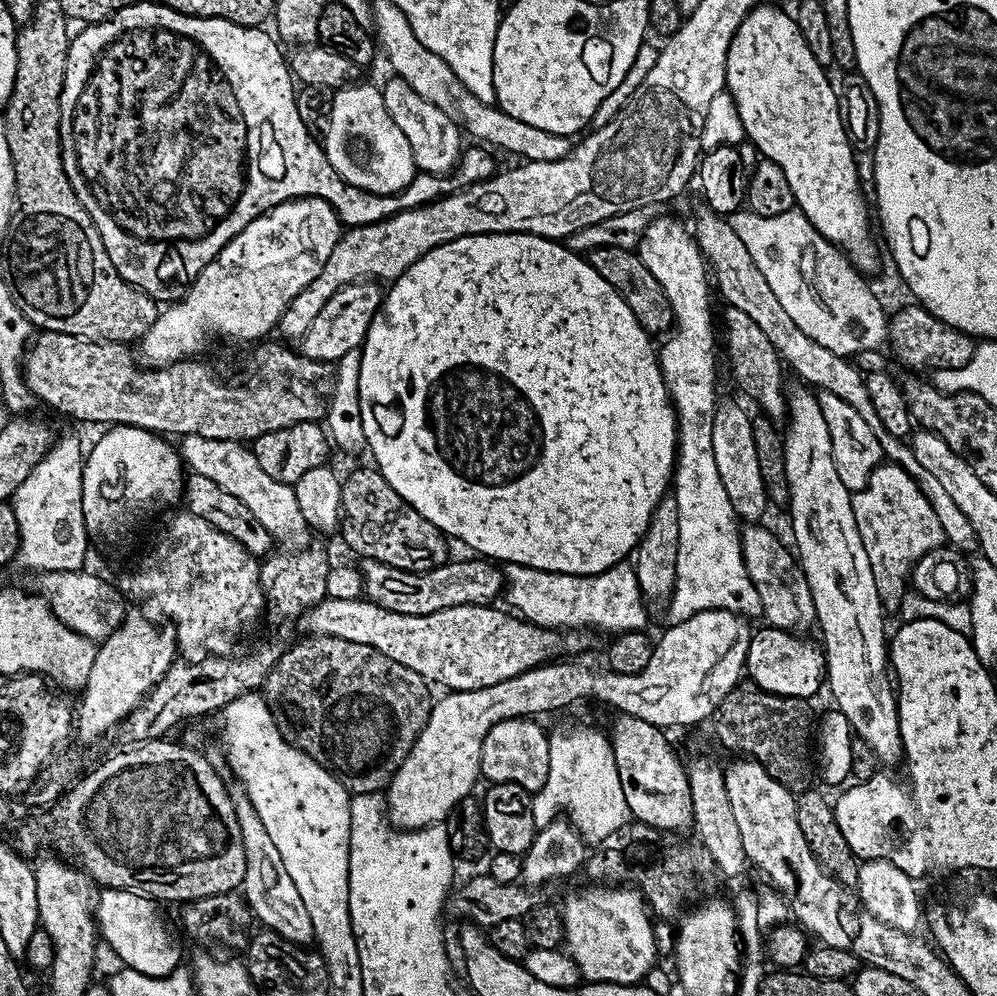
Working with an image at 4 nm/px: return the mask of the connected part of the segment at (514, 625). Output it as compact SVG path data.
M325 598L304 613L302 623L304 632L314 636L328 635L372 646L394 662L414 670L424 681L441 684L444 690L454 692L473 692L506 682L526 670L563 657L560 656L563 652L584 652L592 644L587 631L539 628L511 611L503 612L496 607L467 604L415 616L386 610L367 598Z

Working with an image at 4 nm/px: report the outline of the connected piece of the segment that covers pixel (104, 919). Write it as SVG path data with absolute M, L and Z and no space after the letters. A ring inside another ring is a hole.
M105 888L99 893L96 906L98 936L113 948L123 967L133 968L147 976L168 976L181 967L182 960L171 934L164 929L164 920L156 908L159 908L157 901L151 900L149 896Z

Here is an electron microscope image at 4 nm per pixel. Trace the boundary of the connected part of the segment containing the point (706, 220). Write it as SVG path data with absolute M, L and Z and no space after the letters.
M701 208L695 211L694 226L692 224L692 234L696 243L702 251L702 255L709 264L714 286L716 286L724 298L725 302L735 313L741 314L747 321L757 323L761 327L770 344L774 346L785 365L788 365L803 379L803 383L817 388L819 391L830 392L838 395L844 401L854 406L858 414L865 419L870 426L875 437L878 438L881 453L893 464L902 466L912 477L916 479L916 484L925 494L927 501L934 509L934 514L938 517L938 522L942 525L942 530L947 543L953 548L959 549L965 554L973 553L979 547L976 539L976 532L973 524L969 522L962 510L959 510L957 503L954 502L950 494L942 487L942 482L934 477L934 474L924 470L918 458L914 457L913 450L909 443L904 443L899 439L900 436L892 434L886 430L882 420L876 413L876 408L872 404L870 394L867 390L865 375L853 363L845 357L834 354L814 342L812 338L803 334L798 326L791 321L790 314L782 310L778 298L774 295L774 290L766 283L758 266L754 266L754 260L750 257L750 252L735 233L729 219L717 215L709 208Z

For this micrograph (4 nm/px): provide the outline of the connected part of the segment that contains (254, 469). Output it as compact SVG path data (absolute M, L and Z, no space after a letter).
M186 436L179 441L178 451L191 471L212 479L219 488L226 490L226 494L234 494L234 498L238 498L242 506L246 506L246 510L266 526L277 545L300 546L305 543L304 535L309 535L310 529L302 518L302 510L298 510L295 487L286 482L274 482L274 478L258 466L258 458L254 458L251 447L238 440Z

